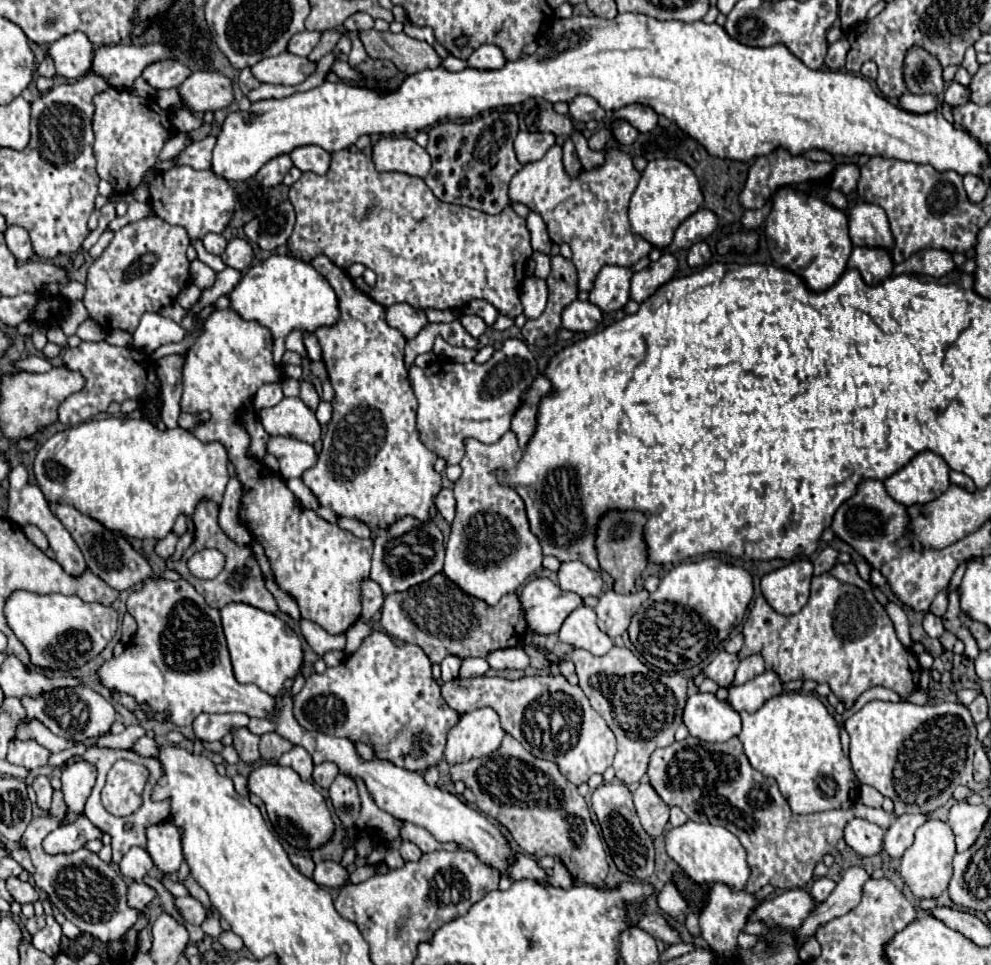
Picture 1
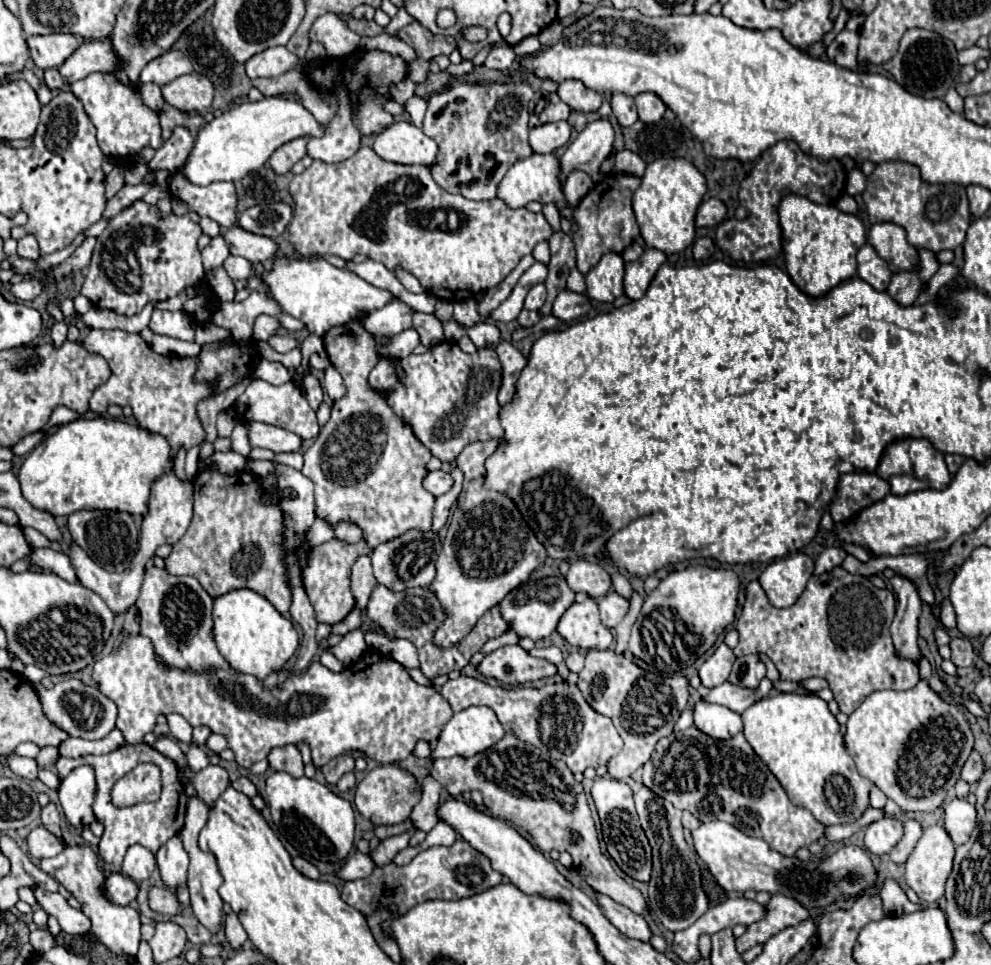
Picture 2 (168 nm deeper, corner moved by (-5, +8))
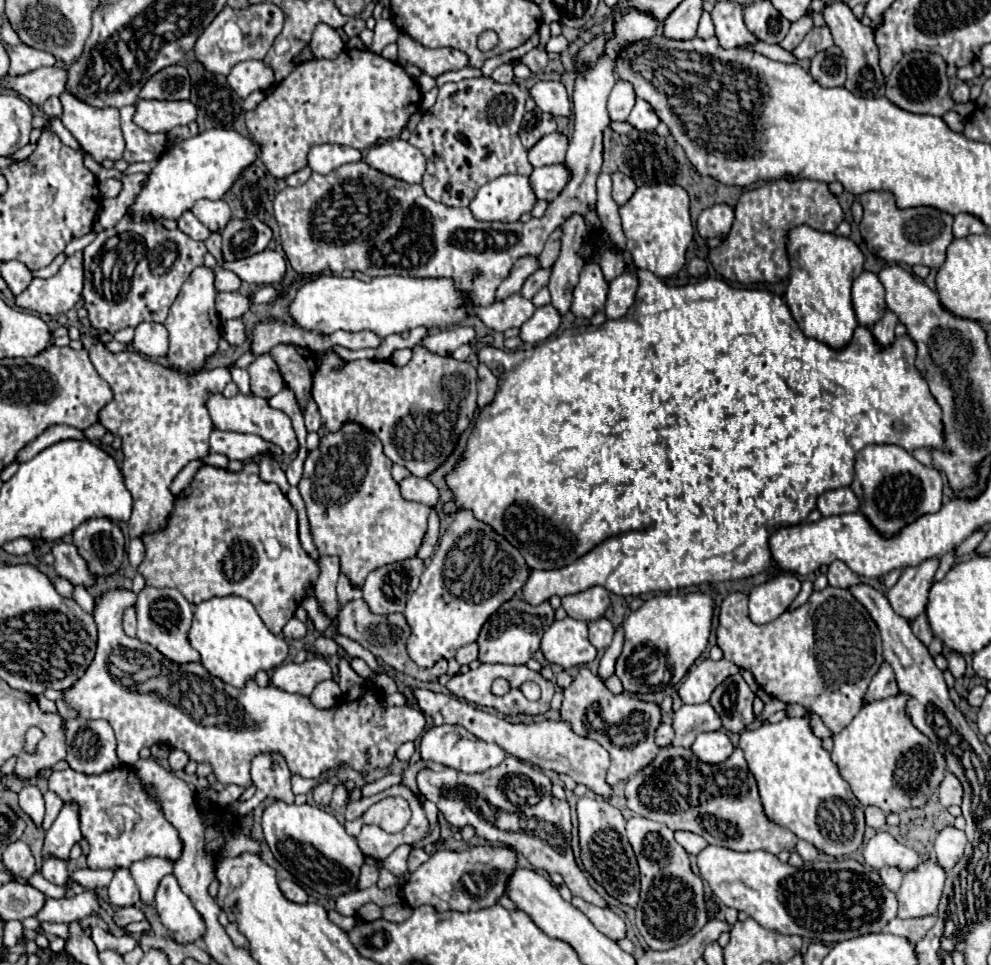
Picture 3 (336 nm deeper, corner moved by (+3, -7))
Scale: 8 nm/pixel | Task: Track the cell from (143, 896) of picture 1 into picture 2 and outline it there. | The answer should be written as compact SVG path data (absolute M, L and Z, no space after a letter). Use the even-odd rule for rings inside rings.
M112 873L108 881L104 881L104 891L118 905L130 905L138 897L138 883L132 881L128 875Z

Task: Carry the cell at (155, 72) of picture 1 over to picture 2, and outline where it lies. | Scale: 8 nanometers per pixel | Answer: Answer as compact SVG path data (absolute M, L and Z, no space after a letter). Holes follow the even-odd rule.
M170 49L166 51L164 55L152 59L140 73L140 79L138 83L144 85L144 83L156 83L156 85L166 85L170 81L174 81L176 77L180 75L186 75L186 73L192 73L192 63L188 61L188 57L176 49Z

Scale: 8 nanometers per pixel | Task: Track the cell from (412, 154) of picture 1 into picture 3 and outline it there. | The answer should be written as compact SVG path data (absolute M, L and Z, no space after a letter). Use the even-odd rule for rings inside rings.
M392 138L370 148L364 160L378 172L404 180L408 184L418 184L426 170L424 154L402 138Z

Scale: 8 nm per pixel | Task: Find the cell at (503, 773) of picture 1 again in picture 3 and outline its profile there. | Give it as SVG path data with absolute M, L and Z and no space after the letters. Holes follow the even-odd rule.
M506 756L502 764L482 774L464 774L454 768L444 768L442 772L422 768L416 780L420 792L438 806L438 810L454 828L472 826L476 830L476 836L514 848L516 852L526 856L536 870L560 874L564 878L564 884L570 888L572 896L580 896L582 900L600 908L606 906L606 902L590 888L586 876L574 862L574 854L570 848L570 806L566 800L556 800L552 796L552 782L542 772L522 764L514 756ZM498 812L518 814L518 818L522 818L522 828L500 830L496 826Z

